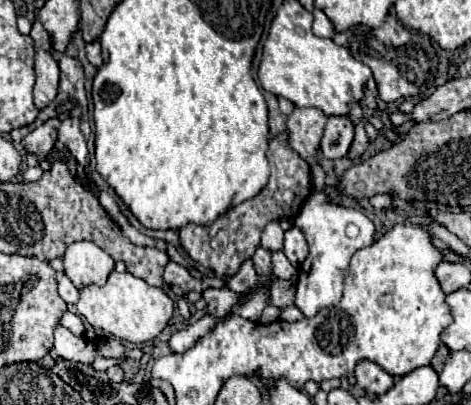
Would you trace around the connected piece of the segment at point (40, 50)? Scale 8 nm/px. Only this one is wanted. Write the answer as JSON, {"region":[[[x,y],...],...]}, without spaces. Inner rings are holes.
{"region":[[[38,20],[32,24],[30,36],[34,40],[34,72],[36,72],[34,104],[38,110],[42,110],[56,98],[60,70],[50,54],[50,46],[52,46],[50,36]]]}

